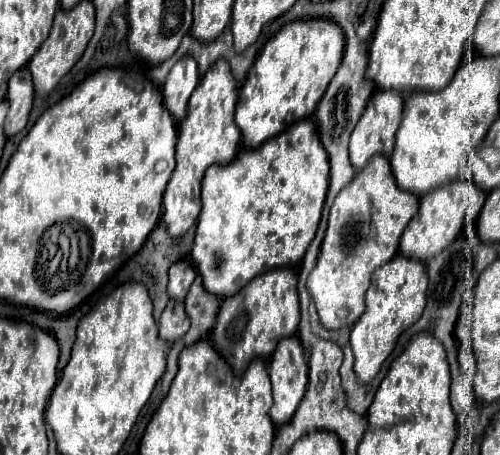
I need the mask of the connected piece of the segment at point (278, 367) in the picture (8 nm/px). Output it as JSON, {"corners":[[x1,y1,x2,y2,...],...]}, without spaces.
{"corners":[[296,336,284,338,278,344,278,350,272,354,268,372,270,372,272,396,274,396,274,404,268,414,272,422,280,426,292,418,308,384,306,356]]}

